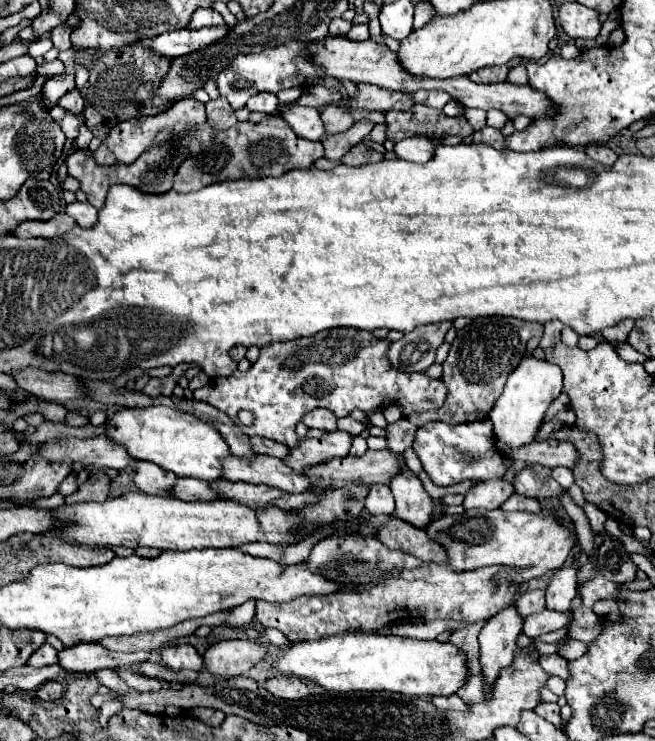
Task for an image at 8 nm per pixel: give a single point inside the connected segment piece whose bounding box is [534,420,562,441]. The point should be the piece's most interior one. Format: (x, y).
(546, 429)

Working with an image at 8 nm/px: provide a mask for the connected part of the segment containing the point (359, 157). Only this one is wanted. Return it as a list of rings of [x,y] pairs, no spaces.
[[[364,142],[356,144],[340,162],[348,164],[348,166],[360,166],[360,164],[368,164],[368,162],[380,162],[382,154],[372,150],[370,146],[366,146]]]

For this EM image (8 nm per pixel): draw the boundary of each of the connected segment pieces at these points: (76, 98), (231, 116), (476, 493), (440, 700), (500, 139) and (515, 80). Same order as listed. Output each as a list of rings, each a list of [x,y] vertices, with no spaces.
[[[72,90],[72,92],[64,94],[58,104],[64,106],[66,110],[74,112],[74,114],[80,114],[80,116],[82,116],[82,112],[84,112],[84,98],[82,98],[82,94],[80,94],[78,90]]]
[[[224,98],[210,100],[206,104],[206,116],[208,116],[208,124],[214,130],[228,130],[232,126],[238,126],[236,114],[234,114],[232,106],[228,104],[228,100],[224,100]]]
[[[488,480],[474,484],[466,496],[464,496],[464,508],[500,508],[502,502],[506,502],[514,494],[514,486],[506,480]]]
[[[452,694],[452,696],[434,696],[432,698],[432,704],[438,708],[438,710],[466,710],[464,702]]]
[[[486,126],[486,128],[482,128],[482,130],[476,130],[476,132],[474,132],[474,142],[484,142],[484,144],[490,144],[490,146],[494,146],[494,148],[498,148],[498,150],[506,148],[506,146],[504,146],[504,136],[502,136],[502,132],[496,130],[496,128],[490,128],[490,126]]]
[[[518,64],[516,68],[510,70],[510,74],[508,74],[508,82],[512,82],[512,84],[528,84],[528,76],[526,76],[526,68],[524,68],[524,64]]]

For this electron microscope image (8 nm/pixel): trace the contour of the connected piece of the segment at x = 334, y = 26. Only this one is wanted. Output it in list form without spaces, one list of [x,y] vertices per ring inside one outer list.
[[[334,18],[330,22],[330,36],[346,36],[354,24],[346,18]]]

